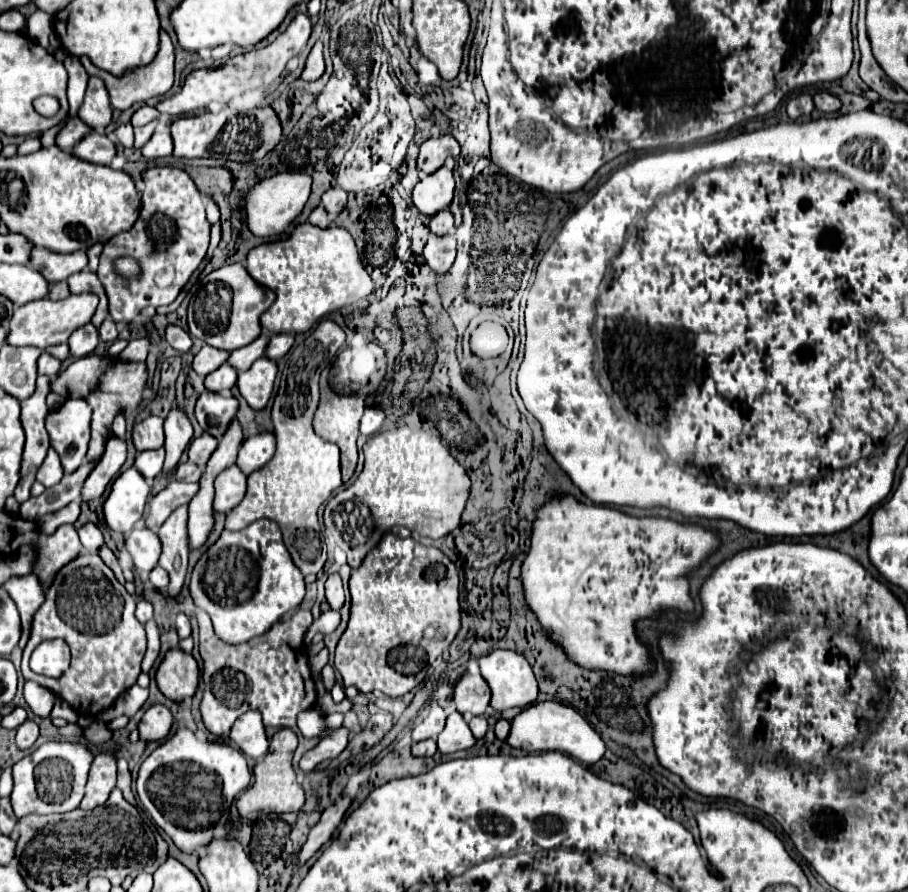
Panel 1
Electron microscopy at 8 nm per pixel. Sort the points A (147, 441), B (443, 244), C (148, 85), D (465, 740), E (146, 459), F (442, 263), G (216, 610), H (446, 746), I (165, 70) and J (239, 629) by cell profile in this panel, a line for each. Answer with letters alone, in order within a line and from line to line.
A
B F
C I
D H
E
G J

